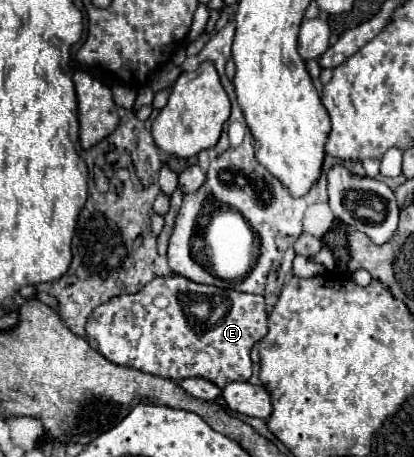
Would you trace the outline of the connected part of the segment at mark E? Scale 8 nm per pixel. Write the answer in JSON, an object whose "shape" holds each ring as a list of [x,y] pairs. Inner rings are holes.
{"shape":[[[156,277],[152,279],[142,291],[134,295],[114,297],[106,305],[94,309],[88,317],[86,333],[96,343],[98,351],[112,363],[132,367],[150,375],[158,375],[170,381],[180,381],[188,377],[202,377],[212,381],[216,387],[224,389],[234,381],[248,381],[252,375],[252,361],[250,349],[258,343],[266,333],[266,313],[264,313],[264,297],[238,293],[238,291],[224,291],[210,285],[198,285],[194,281],[186,281],[186,277]],[[158,295],[168,297],[168,307],[158,309],[152,301]]]}

